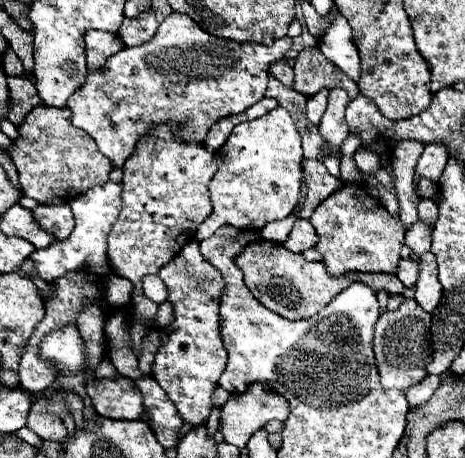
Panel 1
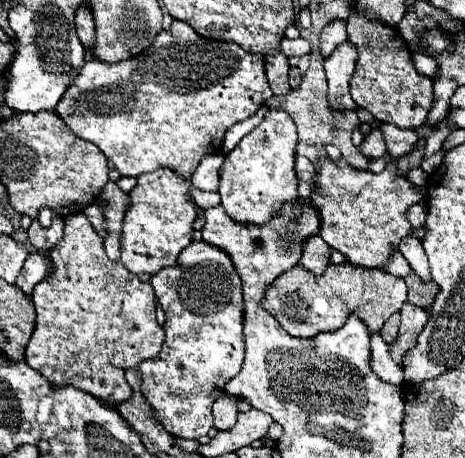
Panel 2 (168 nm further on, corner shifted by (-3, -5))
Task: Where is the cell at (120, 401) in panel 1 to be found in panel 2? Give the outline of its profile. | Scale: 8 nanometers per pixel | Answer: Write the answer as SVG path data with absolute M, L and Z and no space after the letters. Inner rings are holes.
M81 213L77 215L71 215L65 219L65 229L63 229L63 241L59 241L59 245L55 245L53 249L47 251L47 255L51 257L51 273L47 275L47 279L43 279L39 285L35 285L35 291L33 291L33 305L35 305L35 311L37 311L37 325L35 325L35 331L33 331L33 337L31 341L27 343L27 349L25 349L25 361L29 367L33 367L35 371L39 371L41 375L45 375L53 385L75 385L77 389L81 391L87 391L91 393L93 397L101 399L103 403L107 405L117 405L121 401L127 401L131 397L131 387L127 385L125 381L125 369L129 367L137 367L141 361L145 359L153 359L159 351L161 351L161 345L163 345L163 327L157 323L157 317L155 317L155 309L157 309L157 299L155 299L155 293L151 289L151 283L143 283L139 281L137 275L133 275L131 271L125 269L125 265L121 261L111 261L107 255L105 255L105 249L103 249L103 239L99 237L99 233L95 233L91 221L83 219Z

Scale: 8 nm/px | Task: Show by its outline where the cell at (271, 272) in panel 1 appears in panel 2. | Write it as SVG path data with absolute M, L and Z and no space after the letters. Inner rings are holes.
M347 263L327 267L323 277L315 277L315 275L311 275L311 271L297 265L295 269L277 277L273 281L273 285L267 289L265 297L263 297L265 309L269 313L273 313L277 317L277 321L281 323L281 327L293 337L315 337L315 335L325 333L325 331L341 329L351 313L361 317L363 323L367 325L369 335L373 335L373 333L381 331L381 327L389 319L389 315L401 311L405 301L407 301L407 287L405 287L405 281L401 277L385 273L381 269L359 269L359 267L353 267L353 265L347 265Z

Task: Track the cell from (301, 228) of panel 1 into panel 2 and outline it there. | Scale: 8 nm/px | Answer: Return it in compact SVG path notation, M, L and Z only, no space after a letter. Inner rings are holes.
M319 235L309 237L303 247L301 265L313 275L323 275L325 269L329 267L329 259L331 259L331 247Z

